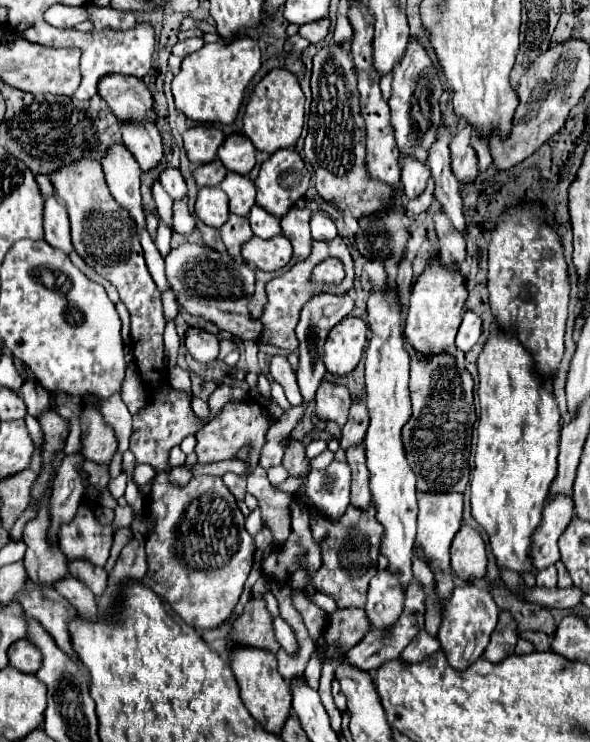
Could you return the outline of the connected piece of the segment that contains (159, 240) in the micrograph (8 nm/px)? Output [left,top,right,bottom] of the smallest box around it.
[155,219,171,255]

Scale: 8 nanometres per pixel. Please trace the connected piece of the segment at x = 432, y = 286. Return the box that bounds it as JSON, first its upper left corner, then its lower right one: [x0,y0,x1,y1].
[405,263,467,355]

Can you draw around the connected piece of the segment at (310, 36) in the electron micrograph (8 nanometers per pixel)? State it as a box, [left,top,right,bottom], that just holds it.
[299,19,329,43]

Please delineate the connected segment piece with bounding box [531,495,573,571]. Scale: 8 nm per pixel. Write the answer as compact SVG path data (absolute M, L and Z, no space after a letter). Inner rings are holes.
M553 497L543 509L543 519L539 523L539 531L535 531L531 561L537 571L559 561L559 535L567 529L573 517L573 499L571 497Z

